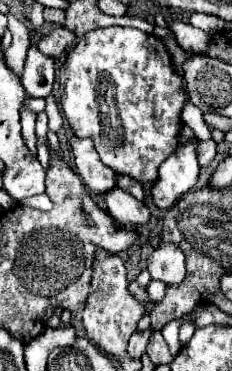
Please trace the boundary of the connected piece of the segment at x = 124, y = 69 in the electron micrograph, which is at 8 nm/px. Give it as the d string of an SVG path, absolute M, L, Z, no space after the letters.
M110 26L105 28L98 28L94 32L88 32L84 36L86 42L78 42L76 48L72 48L72 52L66 56L66 62L60 66L60 72L58 72L58 78L60 78L60 104L62 104L62 110L64 110L64 118L68 120L74 136L78 138L90 138L96 146L96 152L100 156L100 160L110 166L116 174L126 174L134 180L138 180L140 184L152 184L156 178L158 178L158 168L160 164L172 154L176 152L178 148L178 140L180 140L180 132L182 132L182 110L184 110L184 104L186 104L186 92L182 88L182 78L180 74L176 72L174 64L172 64L172 58L168 54L168 48L164 48L164 43L161 39L149 36L143 33L139 29L133 27L122 26Z

